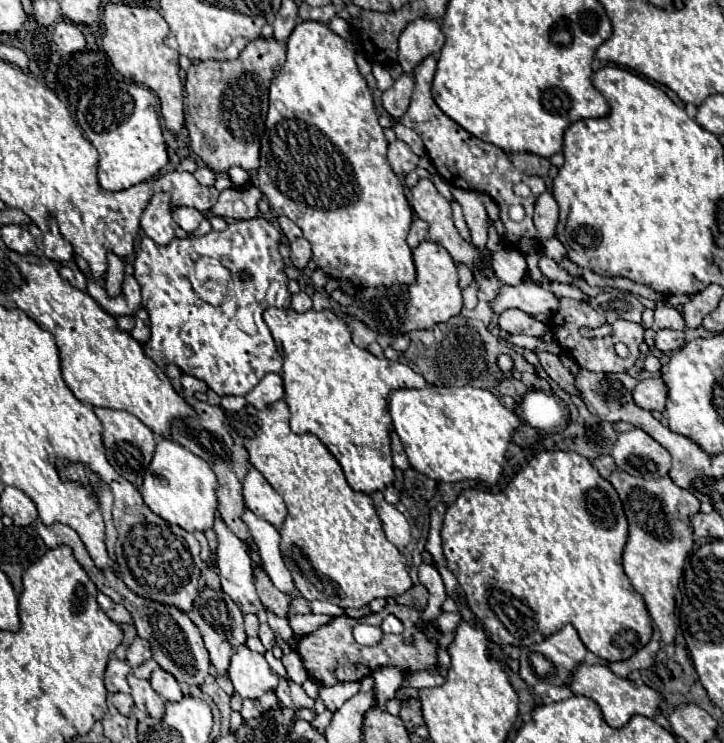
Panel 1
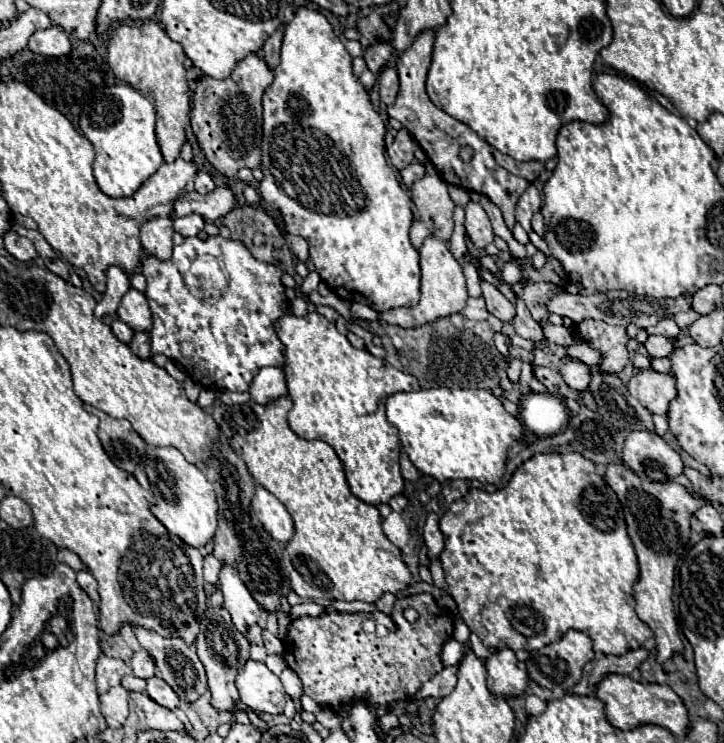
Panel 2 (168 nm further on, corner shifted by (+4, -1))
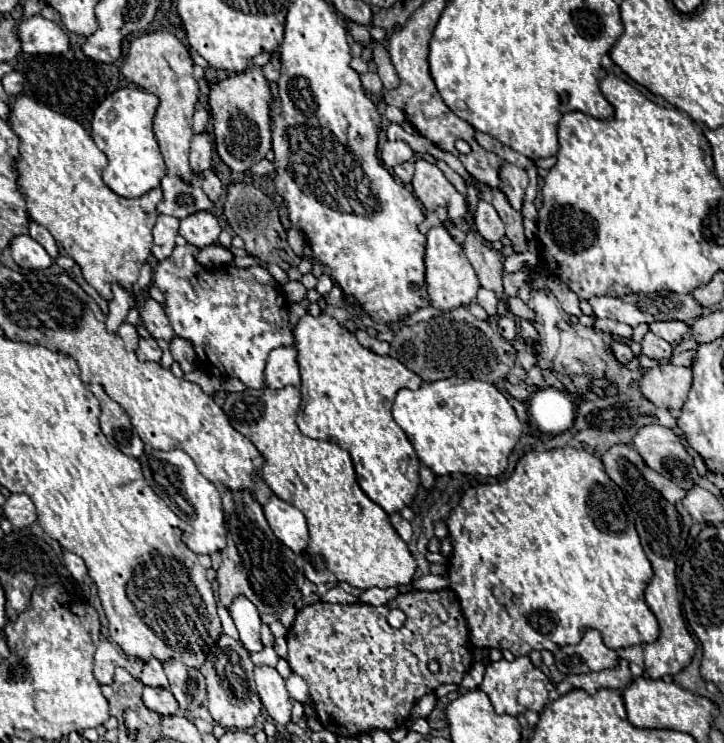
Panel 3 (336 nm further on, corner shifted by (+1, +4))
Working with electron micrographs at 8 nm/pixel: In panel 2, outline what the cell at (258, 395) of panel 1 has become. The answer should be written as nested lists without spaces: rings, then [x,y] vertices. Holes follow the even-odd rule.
[[[277,366],[261,368],[261,372],[253,378],[249,394],[259,404],[267,404],[269,400],[287,396],[287,380],[285,380],[283,368],[277,368]]]

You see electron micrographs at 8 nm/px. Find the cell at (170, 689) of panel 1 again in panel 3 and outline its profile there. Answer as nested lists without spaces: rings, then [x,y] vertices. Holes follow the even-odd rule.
[[[144,687],[142,699],[144,699],[144,705],[156,711],[158,715],[172,715],[178,709],[174,695],[170,693],[170,689],[164,689],[164,687]]]

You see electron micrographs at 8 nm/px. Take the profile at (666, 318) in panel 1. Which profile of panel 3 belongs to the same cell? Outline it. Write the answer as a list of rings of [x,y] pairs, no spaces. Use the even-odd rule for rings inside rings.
[[[666,321],[666,323],[652,323],[650,331],[656,333],[658,337],[666,339],[672,345],[678,345],[682,339],[688,337],[690,327],[686,323],[682,323],[682,321]]]

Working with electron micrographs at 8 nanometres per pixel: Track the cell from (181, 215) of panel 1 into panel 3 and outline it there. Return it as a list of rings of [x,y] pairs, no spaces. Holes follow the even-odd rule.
[[[196,211],[186,219],[180,219],[180,235],[196,247],[214,245],[220,235],[218,219],[210,211]]]

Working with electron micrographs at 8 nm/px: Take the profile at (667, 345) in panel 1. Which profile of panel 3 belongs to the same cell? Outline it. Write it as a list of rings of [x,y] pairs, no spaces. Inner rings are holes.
[[[648,331],[642,339],[642,353],[646,357],[652,357],[652,359],[658,359],[658,361],[664,361],[672,355],[672,345],[660,337],[656,337],[652,331]]]

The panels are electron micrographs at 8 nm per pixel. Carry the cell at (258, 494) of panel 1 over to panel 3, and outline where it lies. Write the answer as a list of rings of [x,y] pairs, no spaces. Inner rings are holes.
[[[270,495],[262,509],[274,535],[294,553],[300,553],[308,543],[308,527],[304,515],[276,495]]]

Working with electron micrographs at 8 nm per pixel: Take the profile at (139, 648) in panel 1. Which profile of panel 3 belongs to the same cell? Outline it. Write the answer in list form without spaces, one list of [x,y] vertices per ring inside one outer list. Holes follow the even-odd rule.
[[[158,659],[144,661],[144,669],[142,669],[142,675],[140,675],[140,681],[144,685],[152,685],[152,687],[168,687],[168,679],[166,679],[162,663]]]

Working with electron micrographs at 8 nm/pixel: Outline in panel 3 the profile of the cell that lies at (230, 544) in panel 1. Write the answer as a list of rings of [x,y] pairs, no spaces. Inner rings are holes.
[[[244,595],[234,597],[234,601],[230,603],[230,615],[238,627],[240,633],[240,641],[244,643],[244,647],[248,647],[248,651],[260,651],[262,649],[262,641],[260,641],[260,613],[256,609],[256,605],[246,599]]]

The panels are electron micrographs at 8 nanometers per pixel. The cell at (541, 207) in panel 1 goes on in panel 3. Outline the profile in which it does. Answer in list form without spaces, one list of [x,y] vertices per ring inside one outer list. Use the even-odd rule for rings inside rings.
[[[506,163],[500,171],[500,179],[502,179],[502,191],[506,193],[510,205],[520,211],[522,203],[524,203],[524,193],[528,187],[528,175],[524,169],[520,167],[512,167],[510,163]]]

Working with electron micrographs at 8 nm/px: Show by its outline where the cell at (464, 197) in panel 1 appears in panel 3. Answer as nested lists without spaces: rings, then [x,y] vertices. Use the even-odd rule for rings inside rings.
[[[480,199],[474,215],[476,215],[476,219],[474,219],[476,229],[486,241],[498,241],[504,237],[504,225],[502,225],[496,209],[490,203]]]

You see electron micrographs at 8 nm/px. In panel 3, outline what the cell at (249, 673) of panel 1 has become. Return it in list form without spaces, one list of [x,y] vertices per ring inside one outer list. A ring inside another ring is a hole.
[[[262,665],[262,667],[254,667],[254,681],[256,681],[258,697],[262,705],[266,707],[268,715],[278,725],[286,725],[290,721],[294,699],[288,695],[284,679],[278,675],[274,667]]]

